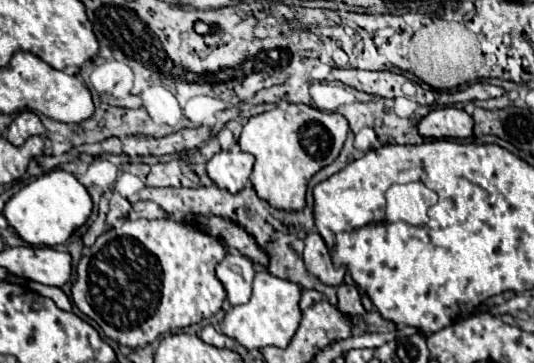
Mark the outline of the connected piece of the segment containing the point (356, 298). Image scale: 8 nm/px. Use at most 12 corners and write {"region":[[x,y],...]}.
{"region":[[355,284],[337,288],[339,310],[349,316],[365,312]]}

